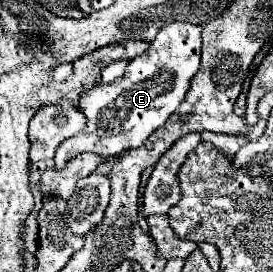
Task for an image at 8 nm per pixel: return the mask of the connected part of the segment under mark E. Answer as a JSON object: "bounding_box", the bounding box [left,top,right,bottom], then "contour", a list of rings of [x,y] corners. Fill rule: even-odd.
{"bounding_box":[54,22,202,172],"contour":[[[170,22],[170,24],[162,26],[162,30],[156,34],[148,52],[144,52],[128,62],[124,76],[116,78],[112,84],[94,86],[86,94],[82,94],[80,108],[84,110],[88,124],[80,134],[76,134],[74,138],[68,138],[64,144],[58,146],[56,158],[54,158],[56,170],[60,172],[64,168],[64,164],[80,152],[94,152],[100,156],[116,156],[122,150],[142,146],[146,142],[146,138],[154,130],[158,130],[170,118],[170,114],[180,106],[180,102],[184,100],[184,96],[190,88],[190,80],[194,78],[196,70],[200,68],[200,44],[202,44],[202,40],[200,40],[198,26],[194,26],[190,22]]]}

